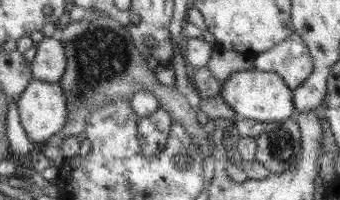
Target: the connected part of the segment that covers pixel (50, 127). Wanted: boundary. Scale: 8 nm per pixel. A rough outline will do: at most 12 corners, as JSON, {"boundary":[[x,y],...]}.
{"boundary":[[30,80],[17,108],[26,135],[48,141],[66,123],[59,82]]}

